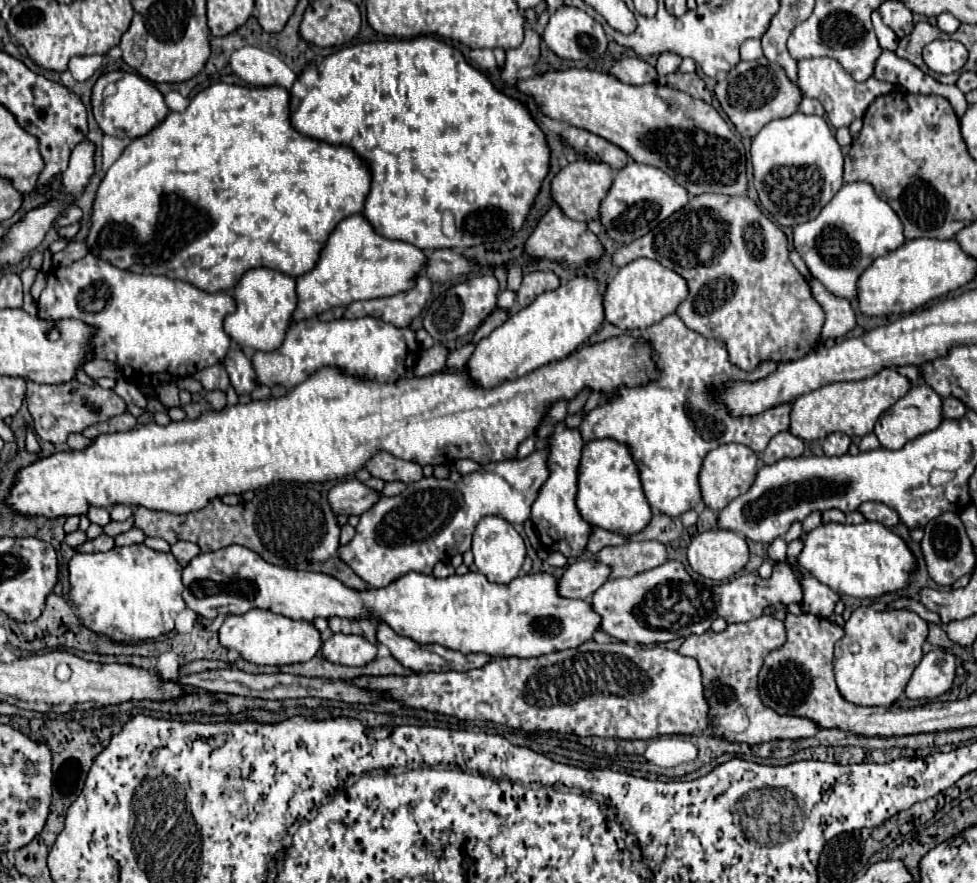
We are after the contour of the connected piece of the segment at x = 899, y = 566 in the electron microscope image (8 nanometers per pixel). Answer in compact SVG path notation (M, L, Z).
M865 521L861 525L819 525L805 537L799 565L839 595L875 599L905 589L917 569L917 559L897 533L877 521Z

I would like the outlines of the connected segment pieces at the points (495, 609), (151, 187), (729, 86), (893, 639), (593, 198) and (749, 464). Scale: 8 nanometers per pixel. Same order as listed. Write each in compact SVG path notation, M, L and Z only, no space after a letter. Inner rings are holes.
M231 545L213 553L199 553L191 563L183 569L183 599L189 609L197 611L201 617L215 619L219 611L229 609L235 601L245 597L247 609L241 609L241 613L249 609L267 609L279 615L285 615L289 619L305 619L313 621L315 617L349 617L355 619L355 615L367 615L381 621L387 621L391 629L397 635L405 635L421 645L427 643L439 643L447 649L463 651L463 653L485 653L491 657L539 657L545 653L555 653L571 647L579 647L581 643L593 639L593 633L601 629L601 615L593 611L589 601L583 599L567 599L559 595L559 579L551 573L527 573L519 575L507 585L491 583L483 573L467 573L467 575L453 575L445 579L437 579L433 575L423 573L407 573L403 579L397 579L395 583L383 587L383 589L369 589L369 591L353 591L347 589L341 581L335 577L329 577L325 573L313 573L313 571L297 571L287 567L277 567L267 563L263 557L259 557L255 551Z
M215 83L203 91L199 91L189 107L183 113L169 113L167 119L155 127L149 135L143 139L133 139L123 155L111 165L111 169L105 173L95 205L93 205L93 227L87 235L87 245L93 255L99 255L99 259L109 261L115 267L123 267L127 271L139 271L143 275L167 275L171 279L183 279L203 291L217 293L217 291L231 291L241 277L255 267L267 267L281 271L289 277L299 277L311 271L315 263L321 257L321 251L339 221L343 221L347 215L361 213L365 207L365 199L371 191L371 171L365 165L365 161L345 145L331 145L325 141L311 139L303 133L299 133L291 125L291 93L283 87L245 87L245 85L227 85L227 83Z
M767 59L739 61L721 81L717 81L715 95L743 137L755 137L769 121L797 113L803 99L799 87L785 75L785 69Z
M859 607L853 611L849 621L845 623L845 637L835 645L835 679L837 679L837 689L853 705L861 707L887 707L895 703L895 699L903 693L911 671L923 657L923 643L927 639L927 623L913 611L907 609L891 609L891 611L875 611L871 607ZM857 643L859 651L851 651L851 645Z
M581 157L561 169L561 173L553 179L551 193L553 193L555 203L565 211L567 217L571 217L575 221L585 221L585 223L599 221L601 219L601 215L599 215L601 201L607 197L607 193L613 185L613 179L615 179L615 171L607 163Z
M739 443L721 445L715 451L711 451L707 459L703 461L703 467L699 473L703 503L715 511L721 511L723 507L727 507L727 503L731 503L731 499L737 499L739 495L743 495L743 491L749 491L751 483L755 481L757 469L759 469L757 461L759 461L757 453Z

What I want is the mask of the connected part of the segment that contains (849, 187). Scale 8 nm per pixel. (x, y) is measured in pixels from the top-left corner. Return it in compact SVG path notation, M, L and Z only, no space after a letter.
M845 183L835 199L807 223L793 229L793 245L807 263L811 275L819 279L827 291L853 301L857 297L857 281L861 273L877 259L905 243L903 223L895 211L879 199L871 183Z

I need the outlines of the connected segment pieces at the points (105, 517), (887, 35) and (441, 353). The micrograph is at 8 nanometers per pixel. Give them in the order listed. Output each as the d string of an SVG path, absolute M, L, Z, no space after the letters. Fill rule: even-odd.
M91 507L91 511L87 513L87 517L89 517L91 523L97 523L97 525L101 525L101 527L105 527L105 525L111 523L109 511L103 509L103 507Z
M877 11L871 15L871 19L873 19L873 27L875 27L875 33L877 33L877 39L879 39L881 49L895 51L897 49L897 37L895 37L895 33L887 25L883 25L881 15Z
M435 343L433 347L425 349L415 365L415 375L423 377L423 375L431 375L435 371L441 371L447 363L447 355L449 355L449 349L441 343Z

